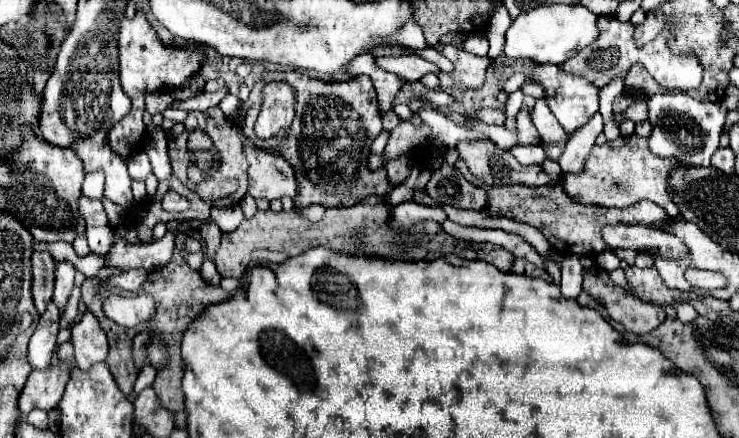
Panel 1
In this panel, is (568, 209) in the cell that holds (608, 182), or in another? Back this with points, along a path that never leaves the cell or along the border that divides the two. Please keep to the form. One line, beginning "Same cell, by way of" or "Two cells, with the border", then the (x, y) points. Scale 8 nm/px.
Two cells, with the border (561, 183), (561, 187), (570, 198), (580, 201), (585, 205), (624, 209), (633, 206), (636, 202), (649, 200), (658, 206)

